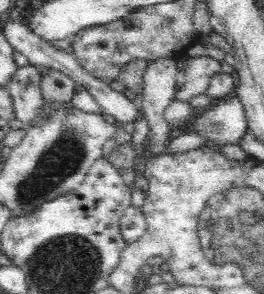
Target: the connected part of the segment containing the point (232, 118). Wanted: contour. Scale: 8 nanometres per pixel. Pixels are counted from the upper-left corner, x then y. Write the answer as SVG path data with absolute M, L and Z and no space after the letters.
M233 94L221 99L217 106L198 110L186 131L198 132L205 143L223 147L227 143L237 143L238 138L248 129L247 119L240 98Z

